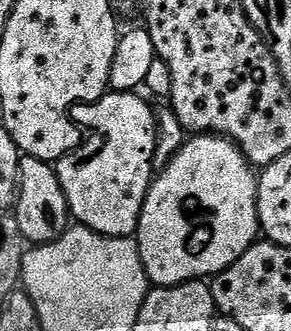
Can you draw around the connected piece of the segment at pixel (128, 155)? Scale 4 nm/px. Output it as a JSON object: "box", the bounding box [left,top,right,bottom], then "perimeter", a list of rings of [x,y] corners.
{"box":[55,91,156,239],"perimeter":[[[112,91],[96,103],[77,103],[70,112],[73,120],[92,132],[87,132],[80,146],[55,164],[71,218],[79,226],[89,227],[109,239],[135,236],[142,205],[152,186],[156,111],[147,101],[140,93]]]}

